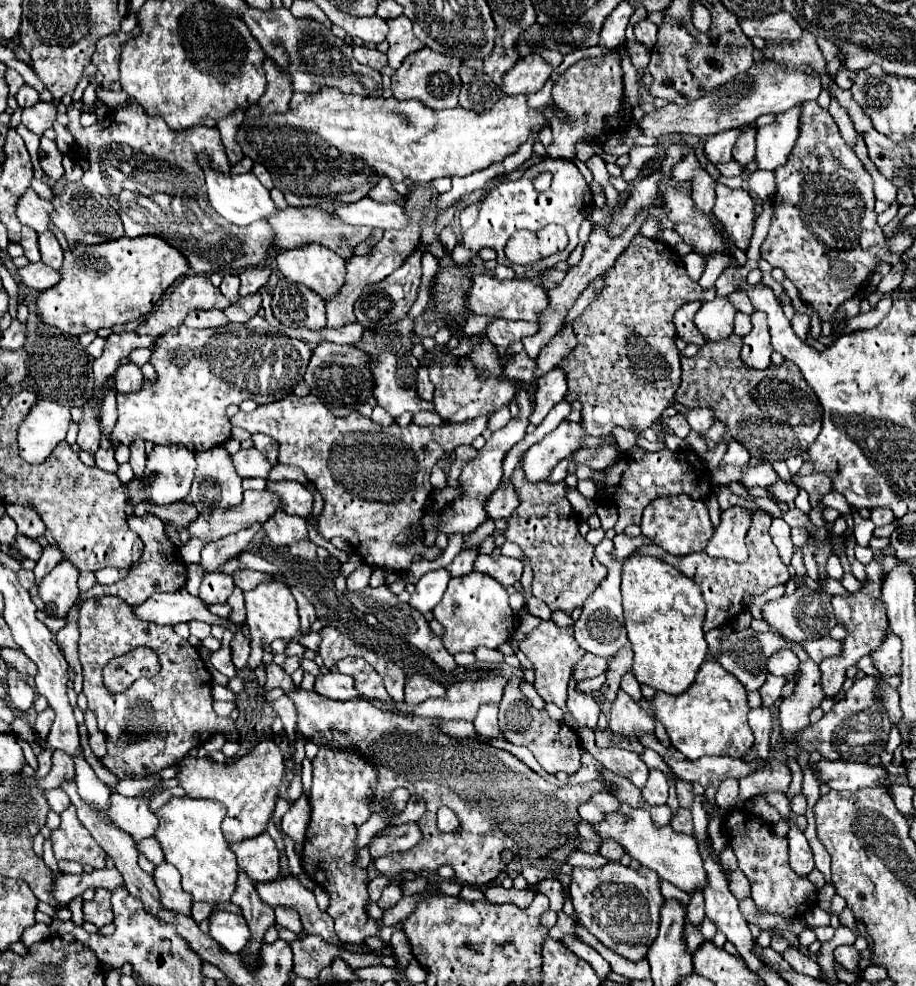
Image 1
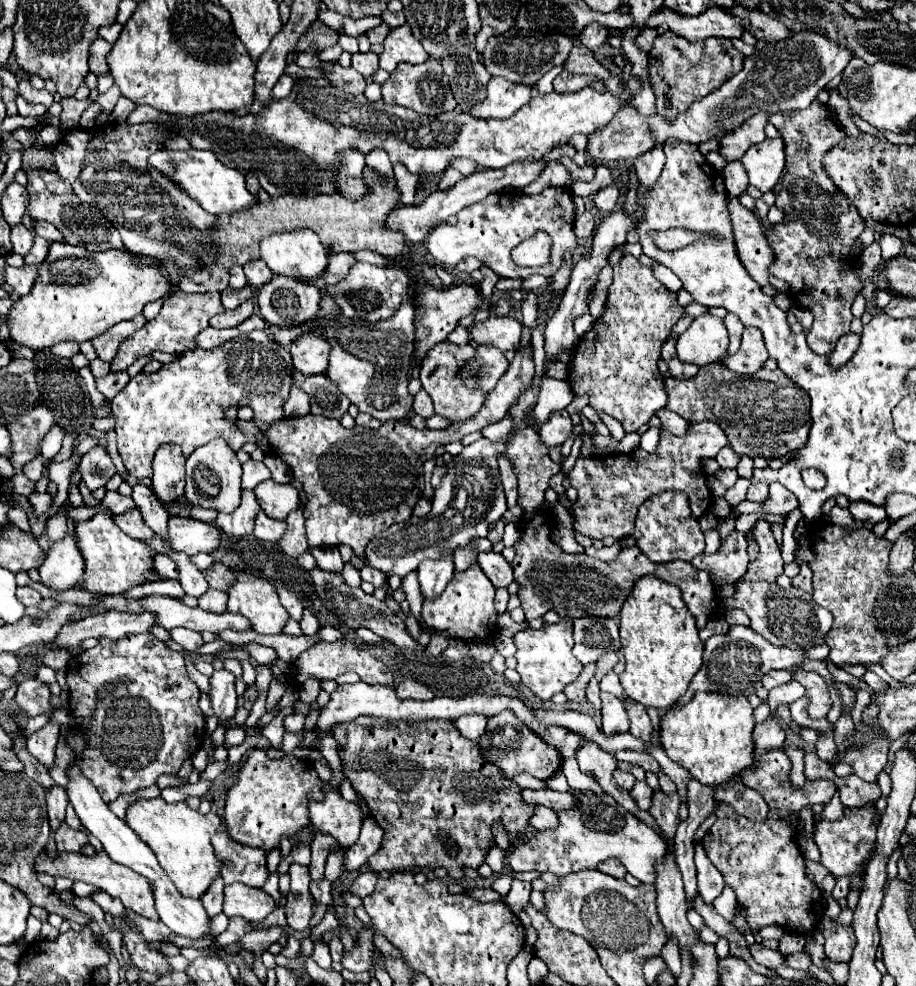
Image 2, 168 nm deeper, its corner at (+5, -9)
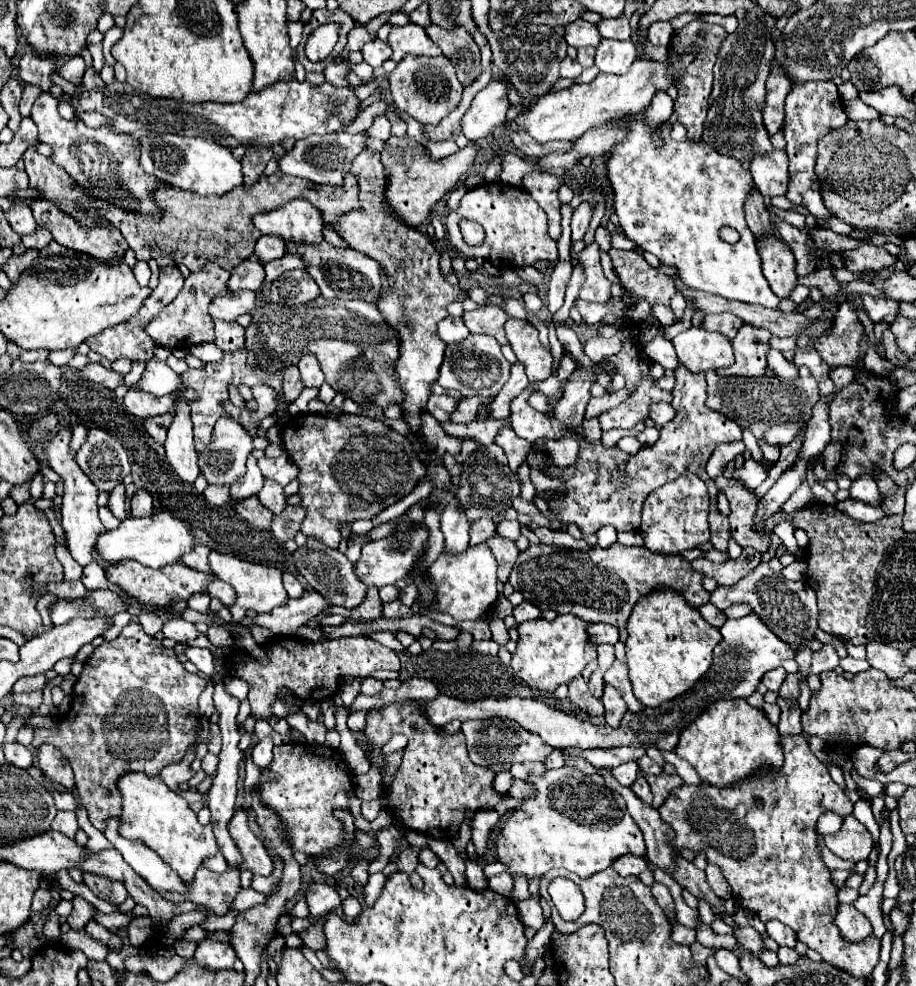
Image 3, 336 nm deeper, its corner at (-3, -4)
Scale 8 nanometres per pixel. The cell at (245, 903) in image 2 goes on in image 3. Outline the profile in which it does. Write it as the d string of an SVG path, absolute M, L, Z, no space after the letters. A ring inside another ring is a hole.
M198 867L192 881L186 883L188 893L160 893L170 903L192 901L196 905L208 907L216 915L224 915L230 911L230 905L240 891L240 873L238 871L224 871L214 873L206 867Z

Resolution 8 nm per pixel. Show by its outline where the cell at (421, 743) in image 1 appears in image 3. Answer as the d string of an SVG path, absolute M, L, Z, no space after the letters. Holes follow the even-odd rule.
M392 703L382 709L368 711L366 715L366 729L364 735L372 741L372 749L366 753L378 765L382 763L380 747L394 735L406 733L408 745L403 750L401 766L396 772L396 779L392 781L386 799L386 811L392 815L394 821L404 823L412 831L424 833L436 839L456 839L460 825L482 807L494 809L494 805L504 797L492 789L494 773L472 765L468 759L468 751L464 747L464 733L458 731L450 737L442 737L436 727L432 727L426 717L416 709L416 703Z

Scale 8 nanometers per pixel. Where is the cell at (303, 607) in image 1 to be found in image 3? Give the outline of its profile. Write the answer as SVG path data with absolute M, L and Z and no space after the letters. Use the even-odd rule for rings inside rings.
M284 573L284 589L288 591L290 597L300 597L304 593L302 583L292 573Z

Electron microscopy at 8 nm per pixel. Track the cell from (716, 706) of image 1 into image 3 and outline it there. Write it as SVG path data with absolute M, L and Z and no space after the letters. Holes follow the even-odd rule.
M724 699L704 709L700 719L680 733L676 755L688 761L704 783L716 787L732 787L764 767L780 769L784 763L776 725L766 719L762 709L748 705L744 699Z

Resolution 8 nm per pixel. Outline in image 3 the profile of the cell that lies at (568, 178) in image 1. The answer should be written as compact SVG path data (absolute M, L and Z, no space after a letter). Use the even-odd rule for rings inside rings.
M502 181L496 183L484 183L476 189L470 189L458 209L450 211L446 217L446 229L448 229L448 239L454 245L454 249L462 257L484 257L498 269L518 269L526 265L534 265L536 261L558 261L558 247L555 240L551 239L546 228L546 213L544 209L532 199L532 195L520 187L504 185ZM460 219L472 219L478 221L484 231L486 239L484 243L470 247L462 243L462 233L460 233Z

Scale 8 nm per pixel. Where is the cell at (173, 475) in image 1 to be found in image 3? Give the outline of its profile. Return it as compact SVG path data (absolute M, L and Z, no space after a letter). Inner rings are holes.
M184 399L176 401L172 425L168 429L164 447L166 447L166 461L178 473L178 477L186 481L194 481L200 469L198 469L198 455L196 455L194 439L192 439L190 405Z

